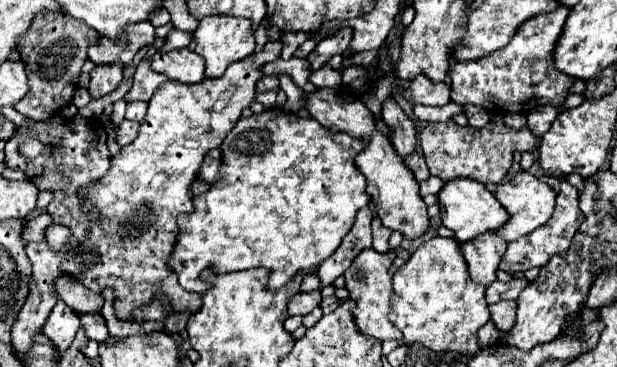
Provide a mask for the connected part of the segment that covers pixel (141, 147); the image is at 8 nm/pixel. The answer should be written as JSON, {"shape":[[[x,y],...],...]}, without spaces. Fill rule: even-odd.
{"shape":[[[280,40],[268,42],[260,52],[254,52],[240,62],[232,62],[228,66],[228,70],[224,72],[224,76],[220,76],[220,78],[206,78],[202,84],[192,84],[192,86],[172,82],[172,80],[162,84],[160,90],[148,102],[148,112],[140,126],[138,138],[132,144],[124,146],[118,156],[112,156],[110,170],[100,182],[92,184],[90,188],[84,188],[84,192],[80,192],[80,196],[84,198],[86,210],[90,206],[100,208],[102,222],[96,224],[88,232],[88,238],[86,238],[88,244],[84,242],[80,246],[80,250],[70,252],[70,260],[62,262],[62,270],[72,274],[74,278],[78,276],[80,282],[94,292],[100,292],[102,288],[112,286],[116,290],[116,298],[118,298],[114,302],[114,308],[116,308],[116,316],[120,320],[128,320],[136,308],[150,304],[152,300],[156,300],[158,294],[164,294],[172,302],[174,310],[180,314],[194,313],[200,308],[200,304],[202,304],[200,294],[184,290],[178,284],[178,276],[168,266],[172,252],[174,252],[176,236],[180,234],[176,216],[194,212],[190,184],[196,180],[204,156],[212,148],[218,148],[224,142],[224,136],[228,136],[228,132],[232,132],[236,120],[242,116],[242,110],[252,106],[252,102],[256,100],[256,82],[264,76],[260,68],[266,62],[278,60],[280,52],[282,52]]]}

